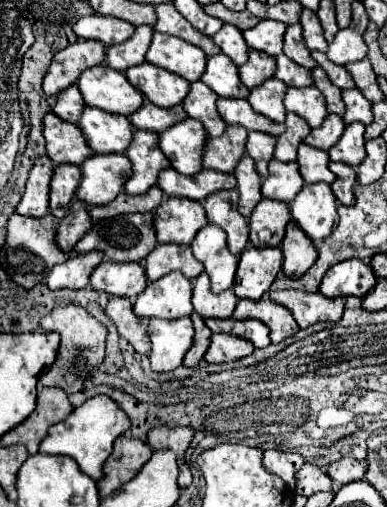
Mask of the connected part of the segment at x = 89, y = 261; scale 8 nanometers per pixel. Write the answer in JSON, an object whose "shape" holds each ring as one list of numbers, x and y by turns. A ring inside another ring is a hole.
{"shape":[[100,250,88,252,88,254,76,254,70,256,64,264,58,264,48,274,48,288,60,290,60,288,74,288,80,290,90,282,92,270,104,260,104,254]]}

